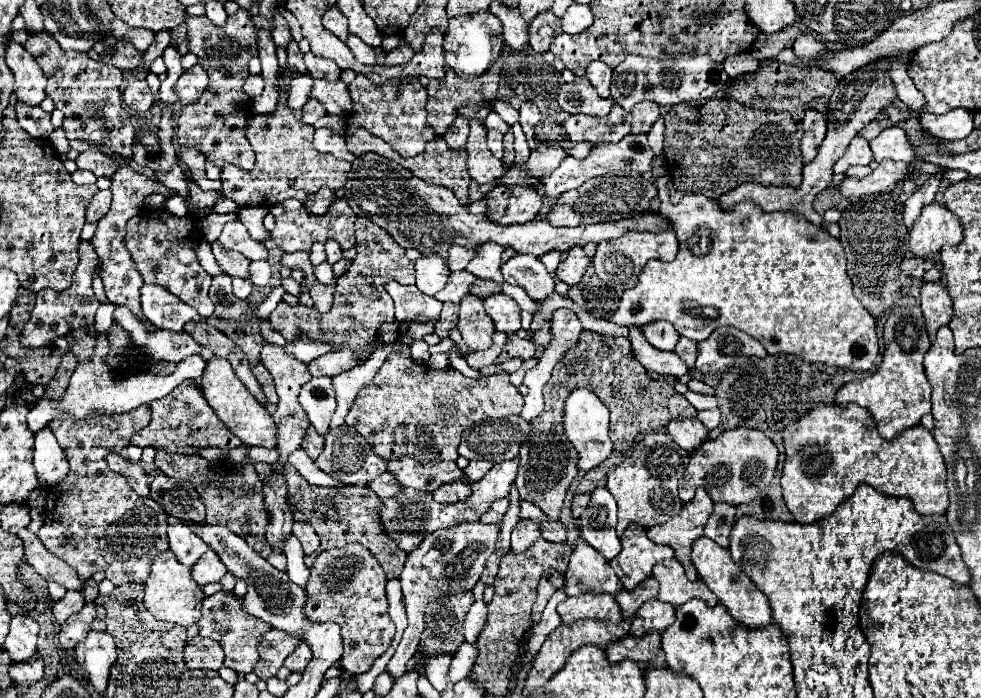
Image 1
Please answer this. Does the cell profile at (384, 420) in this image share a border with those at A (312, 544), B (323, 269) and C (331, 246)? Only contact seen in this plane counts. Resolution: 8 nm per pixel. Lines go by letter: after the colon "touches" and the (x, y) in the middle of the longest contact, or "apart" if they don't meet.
A: apart
B: apart
C: apart

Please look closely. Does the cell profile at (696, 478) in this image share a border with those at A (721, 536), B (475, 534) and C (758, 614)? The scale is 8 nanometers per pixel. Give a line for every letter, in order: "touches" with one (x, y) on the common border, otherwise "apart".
A: touches (726, 503)
B: apart
C: apart

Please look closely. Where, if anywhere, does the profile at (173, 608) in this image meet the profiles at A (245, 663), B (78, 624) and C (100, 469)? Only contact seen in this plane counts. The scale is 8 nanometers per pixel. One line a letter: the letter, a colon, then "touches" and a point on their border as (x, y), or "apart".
A: touches (201, 610)
B: apart
C: touches (152, 563)

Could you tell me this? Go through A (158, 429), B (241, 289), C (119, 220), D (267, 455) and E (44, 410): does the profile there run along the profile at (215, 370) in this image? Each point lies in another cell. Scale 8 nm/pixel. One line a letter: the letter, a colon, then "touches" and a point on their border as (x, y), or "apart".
A: touches (217, 415)
B: apart
C: apart
D: touches (262, 446)
E: touches (202, 371)

